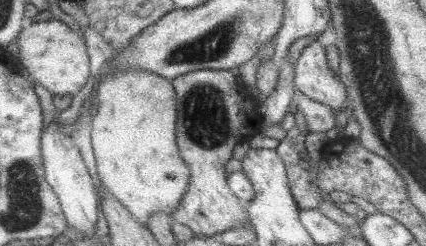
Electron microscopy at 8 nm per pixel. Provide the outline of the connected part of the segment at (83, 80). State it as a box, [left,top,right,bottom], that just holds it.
[16,18,90,96]

